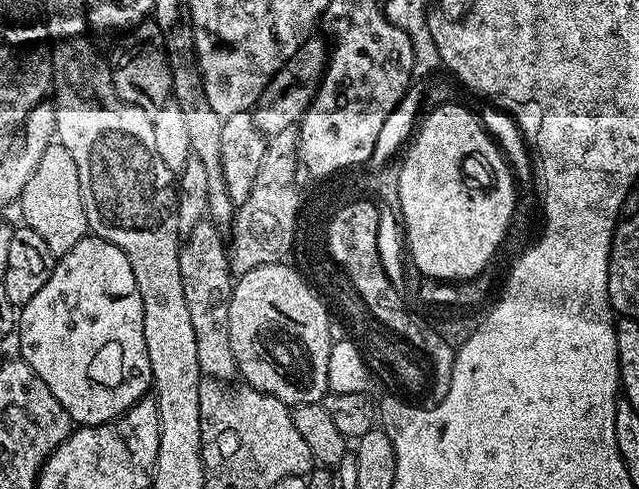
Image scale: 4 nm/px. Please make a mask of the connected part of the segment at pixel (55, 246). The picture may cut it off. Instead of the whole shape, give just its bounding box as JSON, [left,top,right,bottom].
[20,143,90,255]

